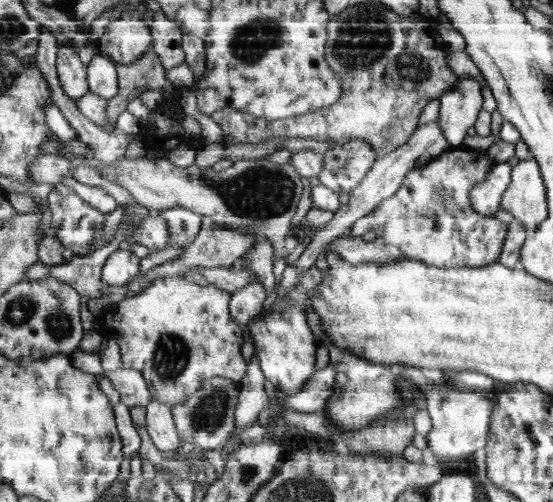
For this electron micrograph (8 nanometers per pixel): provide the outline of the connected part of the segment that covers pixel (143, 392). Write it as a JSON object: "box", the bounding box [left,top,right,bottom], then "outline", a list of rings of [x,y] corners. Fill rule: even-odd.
{"box":[105,367,153,407],"outline":[[[119,367],[117,371],[105,373],[105,377],[113,383],[115,391],[121,395],[121,401],[129,407],[133,405],[149,405],[153,399],[153,393],[149,389],[149,383],[145,375],[139,369],[133,367]]]}

